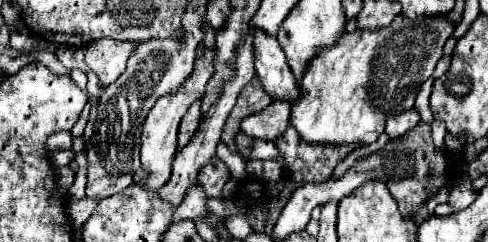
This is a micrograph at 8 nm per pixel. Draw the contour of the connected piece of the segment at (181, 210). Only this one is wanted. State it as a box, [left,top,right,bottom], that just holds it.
[173,182,213,222]

